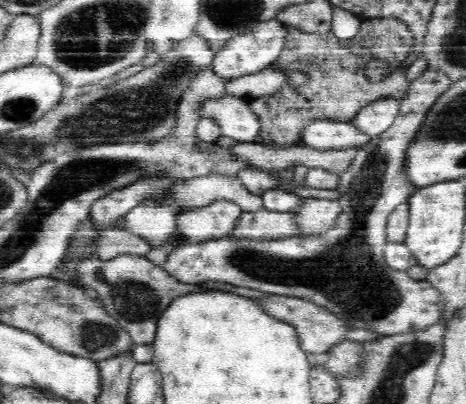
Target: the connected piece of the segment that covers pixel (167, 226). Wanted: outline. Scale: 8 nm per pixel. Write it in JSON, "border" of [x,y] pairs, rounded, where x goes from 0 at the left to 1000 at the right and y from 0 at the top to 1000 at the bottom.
{"border":[[[455,431],[412,441],[391,450],[373,450],[358,473],[354,490],[341,500],[318,495],[307,505],[279,517],[255,559],[262,572],[300,582],[328,616],[343,616],[371,587],[371,574],[380,572],[382,532],[399,517],[416,512],[442,512],[464,498],[496,498],[515,510],[519,522],[554,522],[567,517],[560,485],[532,473],[515,441],[494,438],[485,431]]]}

